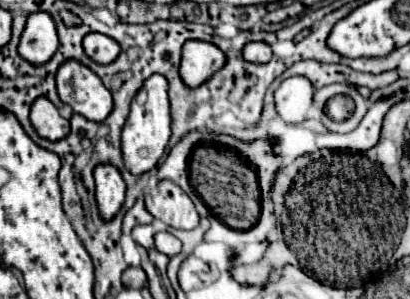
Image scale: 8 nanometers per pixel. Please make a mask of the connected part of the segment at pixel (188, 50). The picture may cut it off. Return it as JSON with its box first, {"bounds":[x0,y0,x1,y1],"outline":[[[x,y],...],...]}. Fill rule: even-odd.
{"bounds":[179,41,225,87],"outline":[[[187,41],[183,45],[183,57],[179,75],[187,87],[199,87],[213,77],[225,65],[225,55],[213,43]]]}

